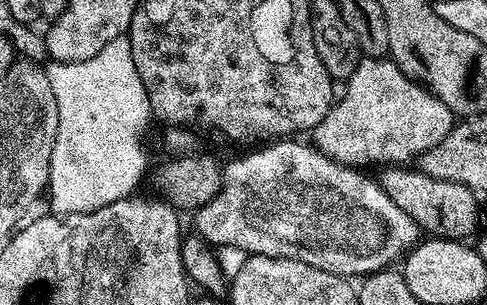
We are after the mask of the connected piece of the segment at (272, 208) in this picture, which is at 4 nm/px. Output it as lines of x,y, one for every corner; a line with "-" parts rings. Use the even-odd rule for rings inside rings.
276,139
263,147
256,147
253,153
248,153
245,157
240,157
237,161
232,161
229,165
223,166
224,170
224,188
210,203
206,203
202,208
195,210
196,217
195,229
199,236
203,237
209,245
221,247
224,245
233,245
240,248
248,255
266,255
267,257
285,257
286,259
298,259
302,263
310,263
310,267
318,267
327,273
333,273
339,277
349,279
360,279
370,273
376,273
380,269
389,268
393,263
399,262
421,240
422,230
416,226
414,219
402,211
402,207
397,207
386,195
386,191
380,189
375,180
367,177
367,172
351,165
339,165
336,161
330,160
325,153
311,144
303,145
300,139

